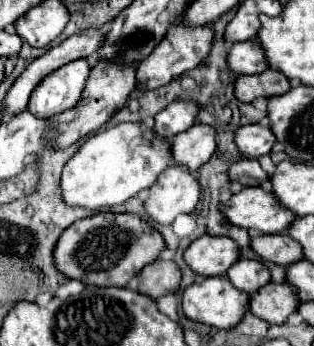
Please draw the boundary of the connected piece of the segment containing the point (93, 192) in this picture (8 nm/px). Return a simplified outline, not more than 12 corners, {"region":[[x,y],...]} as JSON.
{"region":[[119,123],[61,175],[67,205],[109,209],[173,165],[171,139]]}

